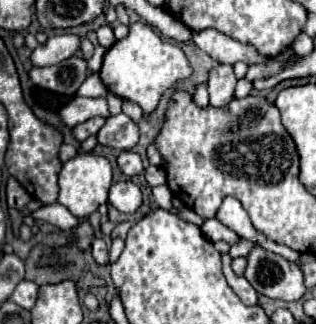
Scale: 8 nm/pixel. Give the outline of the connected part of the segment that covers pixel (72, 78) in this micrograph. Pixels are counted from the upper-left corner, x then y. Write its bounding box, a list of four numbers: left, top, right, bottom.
[30,55,88,95]

